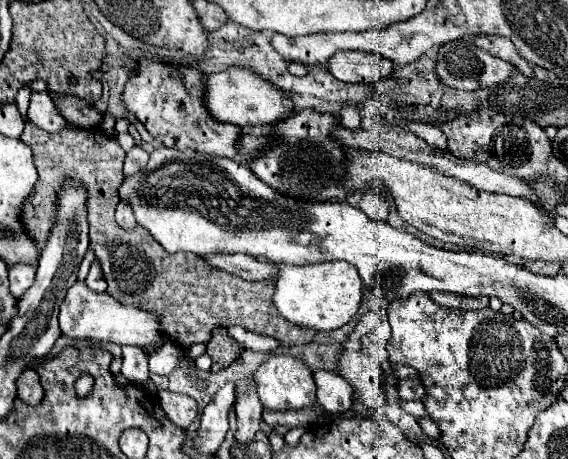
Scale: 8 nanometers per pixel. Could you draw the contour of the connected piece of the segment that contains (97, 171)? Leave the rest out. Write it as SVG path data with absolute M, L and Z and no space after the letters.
M26 122L20 140L32 148L38 168L38 182L34 184L32 194L24 200L20 212L20 222L24 224L28 236L34 240L38 254L42 254L46 248L50 236L48 232L52 232L62 182L68 178L78 178L82 180L88 194L86 212L90 226L90 246L108 282L108 294L114 296L120 304L156 312L160 316L162 332L170 342L178 344L180 348L188 348L194 342L206 344L210 340L212 328L228 328L234 324L262 336L272 336L280 342L280 346L308 344L314 340L316 330L296 326L278 314L272 304L276 286L274 280L248 282L240 276L204 264L204 260L196 254L164 252L164 248L160 248L160 244L156 244L156 240L152 240L150 232L144 228L134 228L130 232L122 230L114 220L114 210L118 204L116 188L120 180L124 180L122 164L126 154L102 128L66 126L60 132L50 134L42 128L36 128L32 122Z

